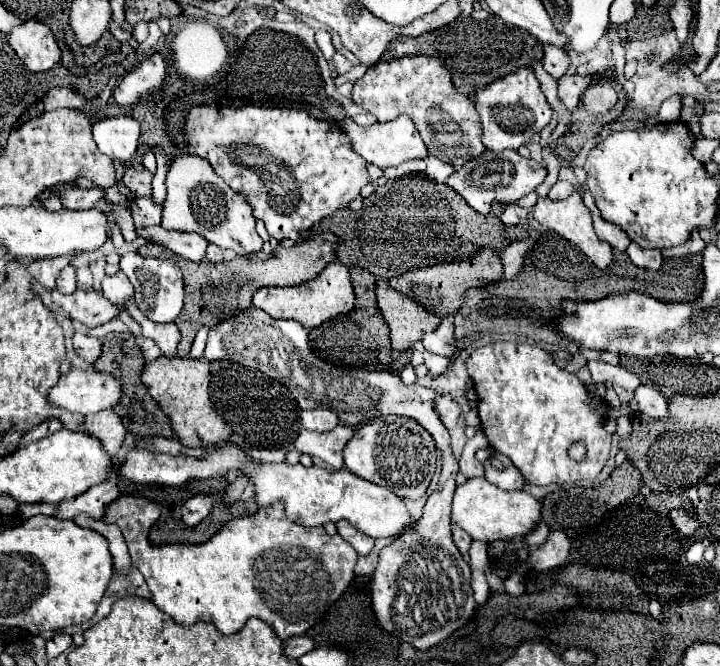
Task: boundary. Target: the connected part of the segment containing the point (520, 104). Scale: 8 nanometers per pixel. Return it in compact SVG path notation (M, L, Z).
M521 66L517 72L503 76L475 94L475 108L481 116L483 144L487 150L517 150L527 144L535 132L541 132L553 116L535 72L529 66Z

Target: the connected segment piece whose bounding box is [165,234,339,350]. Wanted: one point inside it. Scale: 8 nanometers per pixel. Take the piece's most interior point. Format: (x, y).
(213, 292)

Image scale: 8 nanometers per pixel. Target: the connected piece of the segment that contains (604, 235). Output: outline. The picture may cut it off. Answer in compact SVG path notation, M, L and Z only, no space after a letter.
M587 190L587 194L583 194L583 202L585 202L585 206L591 210L591 214L593 214L593 222L595 222L595 232L597 232L597 236L599 236L601 240L609 242L611 246L615 246L617 250L627 250L627 246L629 246L629 242L631 242L629 236L625 234L623 228L619 228L617 224L607 222L607 220L599 214L599 210L597 210L597 206L595 206L595 200L593 200L593 196L591 196L589 190Z

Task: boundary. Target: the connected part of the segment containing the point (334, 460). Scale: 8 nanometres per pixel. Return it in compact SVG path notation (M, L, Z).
M339 424L335 430L329 432L309 432L301 430L301 434L295 440L295 448L309 456L319 456L335 470L343 468L343 448L345 442L349 442L355 434L355 426Z

